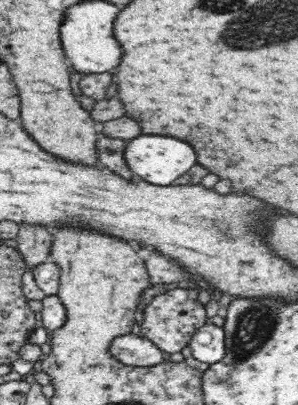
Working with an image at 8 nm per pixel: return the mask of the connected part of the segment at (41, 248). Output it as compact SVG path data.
M19 225L17 247L23 254L27 266L33 267L51 260L52 233L37 225Z

